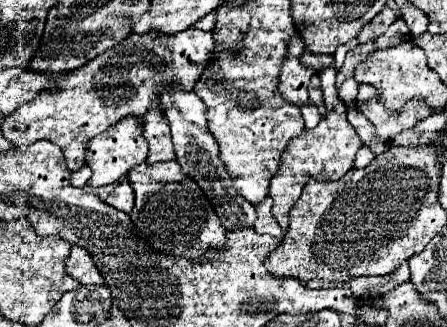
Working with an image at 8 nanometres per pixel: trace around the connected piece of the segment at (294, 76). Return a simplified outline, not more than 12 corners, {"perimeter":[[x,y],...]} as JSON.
{"perimeter":[[303,38],[287,40],[279,92],[293,104],[309,100],[307,86],[313,70],[299,62]]}

